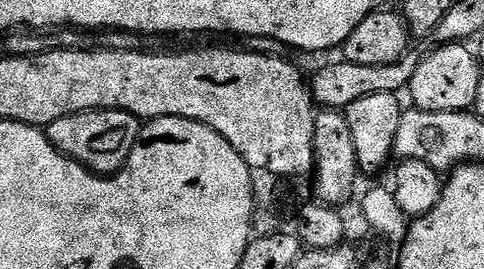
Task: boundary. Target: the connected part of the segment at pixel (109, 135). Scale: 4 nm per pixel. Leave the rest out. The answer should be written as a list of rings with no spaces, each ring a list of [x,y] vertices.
[[[89,110],[52,120],[52,124],[44,127],[44,133],[46,141],[51,142],[65,158],[78,162],[93,174],[109,176],[128,160],[142,127],[140,119],[123,110]]]

